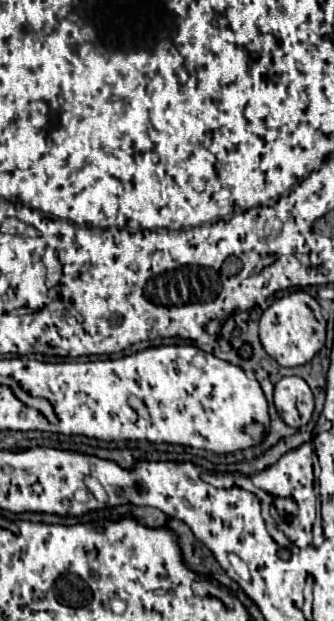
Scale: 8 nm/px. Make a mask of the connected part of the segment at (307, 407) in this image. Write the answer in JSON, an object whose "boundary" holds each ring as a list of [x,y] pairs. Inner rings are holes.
{"boundary":[[[283,376],[275,384],[275,408],[283,422],[291,428],[301,428],[313,414],[313,392],[299,376]]]}

